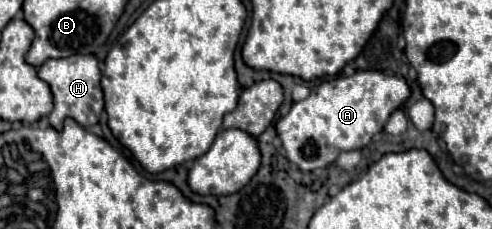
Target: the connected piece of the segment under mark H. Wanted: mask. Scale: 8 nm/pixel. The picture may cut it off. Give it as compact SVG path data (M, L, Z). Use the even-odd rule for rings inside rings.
M71 55L67 59L49 59L39 67L39 77L51 87L53 111L49 113L49 125L57 131L63 129L67 117L75 119L81 127L91 127L103 113L103 91L99 85L101 71L93 55Z

